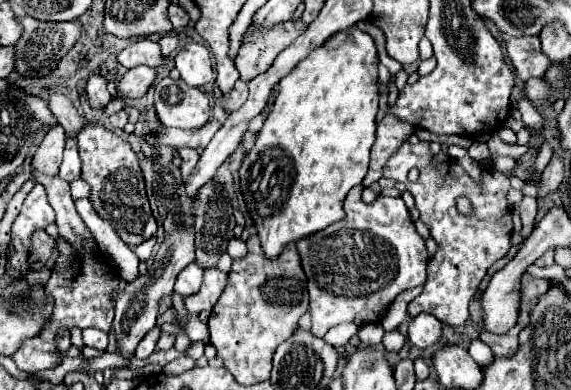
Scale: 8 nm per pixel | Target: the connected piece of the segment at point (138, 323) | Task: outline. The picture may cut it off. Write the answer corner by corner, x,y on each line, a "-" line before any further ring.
193,225
187,229
171,231
171,235
163,235
163,241
153,257
153,263
145,275
139,275
133,283
127,283
125,291
115,299
115,319
113,319
113,329
117,333
117,345
119,353
123,357
131,357
135,353
137,343
143,339
143,335
155,327
157,323
157,309
159,301
165,295
173,293
173,285
177,275
195,261
195,251
193,251

